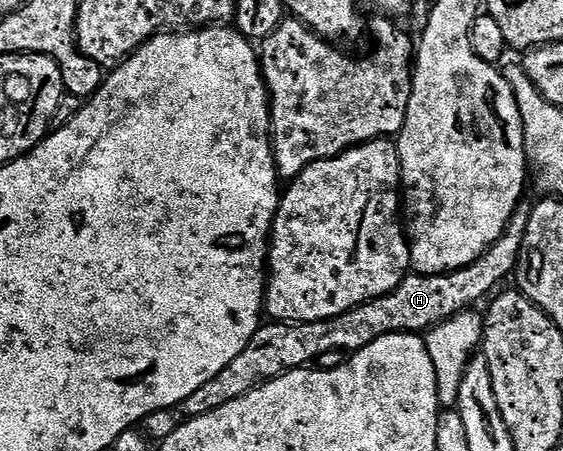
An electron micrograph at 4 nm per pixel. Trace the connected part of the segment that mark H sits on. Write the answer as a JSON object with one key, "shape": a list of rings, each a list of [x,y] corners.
{"shape":[[[529,203],[519,204],[502,237],[467,268],[458,268],[455,272],[441,272],[435,276],[407,274],[398,283],[396,290],[370,300],[367,304],[356,306],[336,318],[307,324],[263,323],[248,342],[248,346],[244,346],[244,350],[240,350],[240,354],[236,354],[236,358],[232,358],[232,362],[224,366],[220,374],[216,374],[216,378],[208,378],[208,382],[204,382],[204,386],[200,386],[196,394],[188,394],[188,398],[184,398],[180,405],[181,415],[193,418],[208,414],[212,410],[220,410],[224,402],[232,402],[252,389],[259,388],[267,380],[275,380],[277,376],[284,375],[285,372],[313,365],[329,352],[353,354],[376,342],[376,338],[384,338],[397,332],[422,334],[458,312],[473,309],[478,306],[474,304],[480,303],[482,299],[485,301],[499,287],[497,284],[501,280],[506,280],[509,276],[511,279],[515,275],[524,234],[528,230],[530,209]]]}

